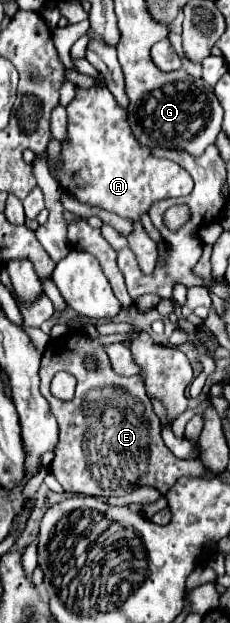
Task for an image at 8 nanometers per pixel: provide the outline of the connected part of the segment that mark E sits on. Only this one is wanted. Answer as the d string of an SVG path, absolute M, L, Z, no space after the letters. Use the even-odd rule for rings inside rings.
M70 333L50 341L42 355L40 393L50 403L52 415L60 425L60 439L50 471L64 491L112 497L126 495L138 489L138 485L152 485L160 491L160 495L166 495L182 477L212 477L200 459L178 459L164 445L160 419L146 397L142 377L120 377L112 371L102 345L126 339L128 337L124 335L90 339L80 333ZM88 355L96 361L94 371L84 365ZM58 371L68 371L78 379L72 401L60 401L50 395L50 381Z

